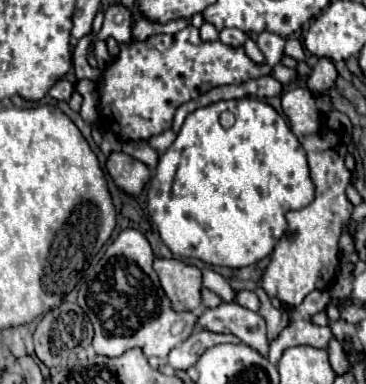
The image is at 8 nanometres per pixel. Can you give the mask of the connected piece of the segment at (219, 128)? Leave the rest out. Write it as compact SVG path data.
M246 97L246 99L234 99L234 101L218 101L210 107L198 109L196 113L186 117L186 121L182 125L182 131L178 133L176 141L170 145L170 149L158 161L156 175L150 181L150 189L148 189L148 211L150 211L152 221L158 227L162 243L174 253L176 259L200 259L200 261L210 263L210 265L242 269L242 267L258 263L260 259L264 259L266 255L272 253L274 245L278 243L278 239L286 231L286 213L304 209L312 201L312 197L314 197L314 185L312 185L310 175L308 175L308 163L306 163L306 153L304 153L302 145L298 143L298 139L294 137L294 133L286 125L286 121L270 105Z

